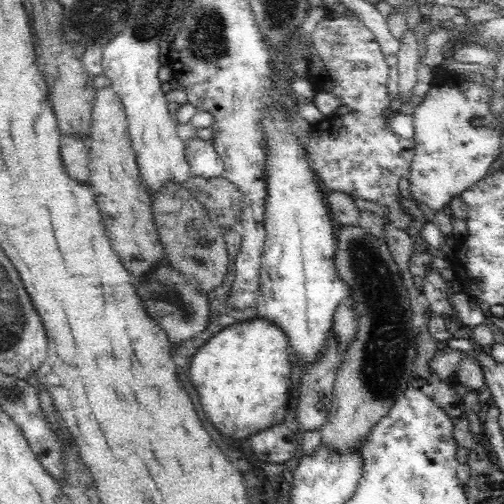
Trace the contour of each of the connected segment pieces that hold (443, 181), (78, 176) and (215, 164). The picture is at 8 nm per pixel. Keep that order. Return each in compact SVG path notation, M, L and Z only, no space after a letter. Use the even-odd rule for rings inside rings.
M439 67L429 91L412 115L416 153L408 179L413 200L428 222L430 214L440 212L454 196L485 178L501 154L502 128L489 110L492 88L473 80L471 74L458 74ZM478 118L489 120L489 124L478 126Z
M76 135L64 136L60 140L60 147L66 174L82 185L89 185L89 139L80 139Z
M198 137L186 141L185 157L192 177L215 178L223 174L223 160L212 142Z

